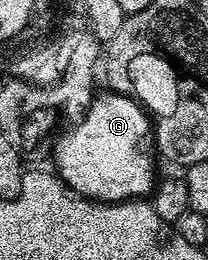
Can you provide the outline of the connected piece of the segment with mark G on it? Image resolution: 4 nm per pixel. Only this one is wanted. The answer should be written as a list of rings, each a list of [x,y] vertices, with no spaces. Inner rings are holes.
[[[107,94],[97,99],[95,96],[73,126],[77,127],[57,141],[54,171],[70,189],[86,199],[101,203],[136,201],[147,196],[154,187],[154,143],[150,138],[150,115],[127,95]]]

